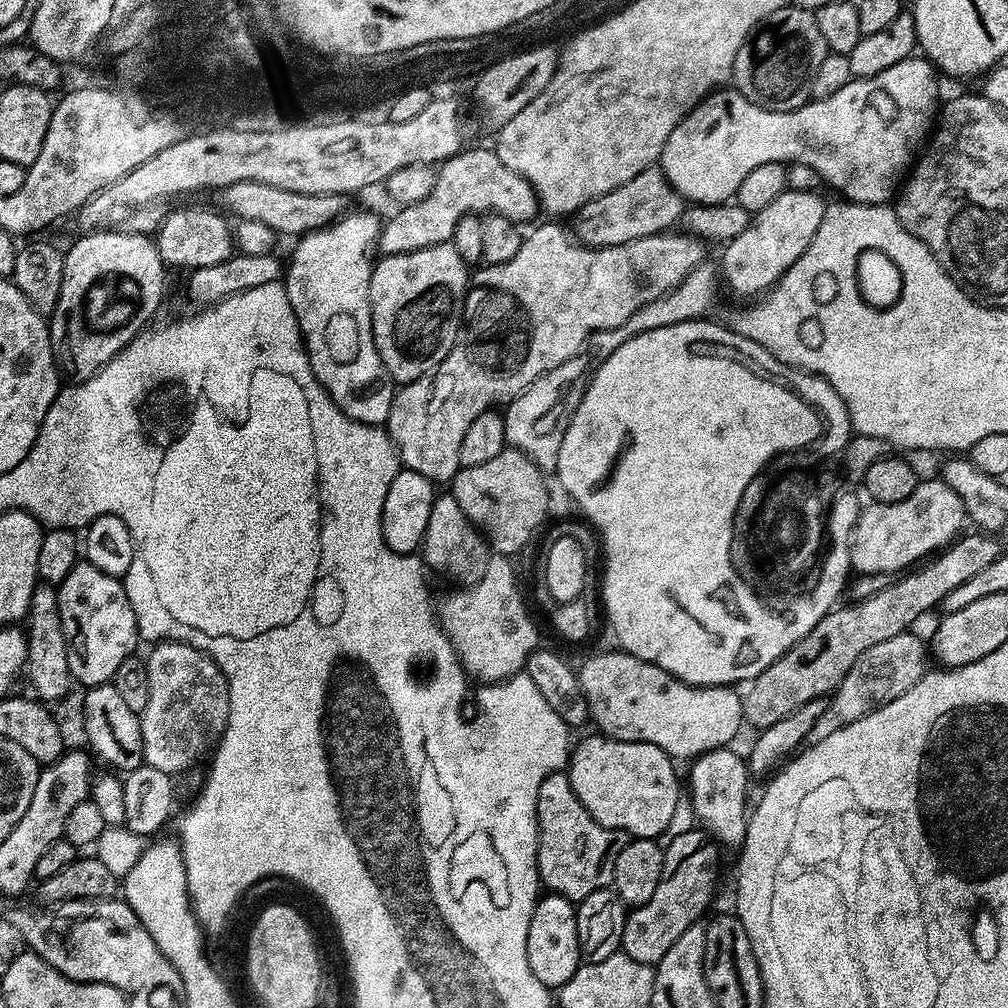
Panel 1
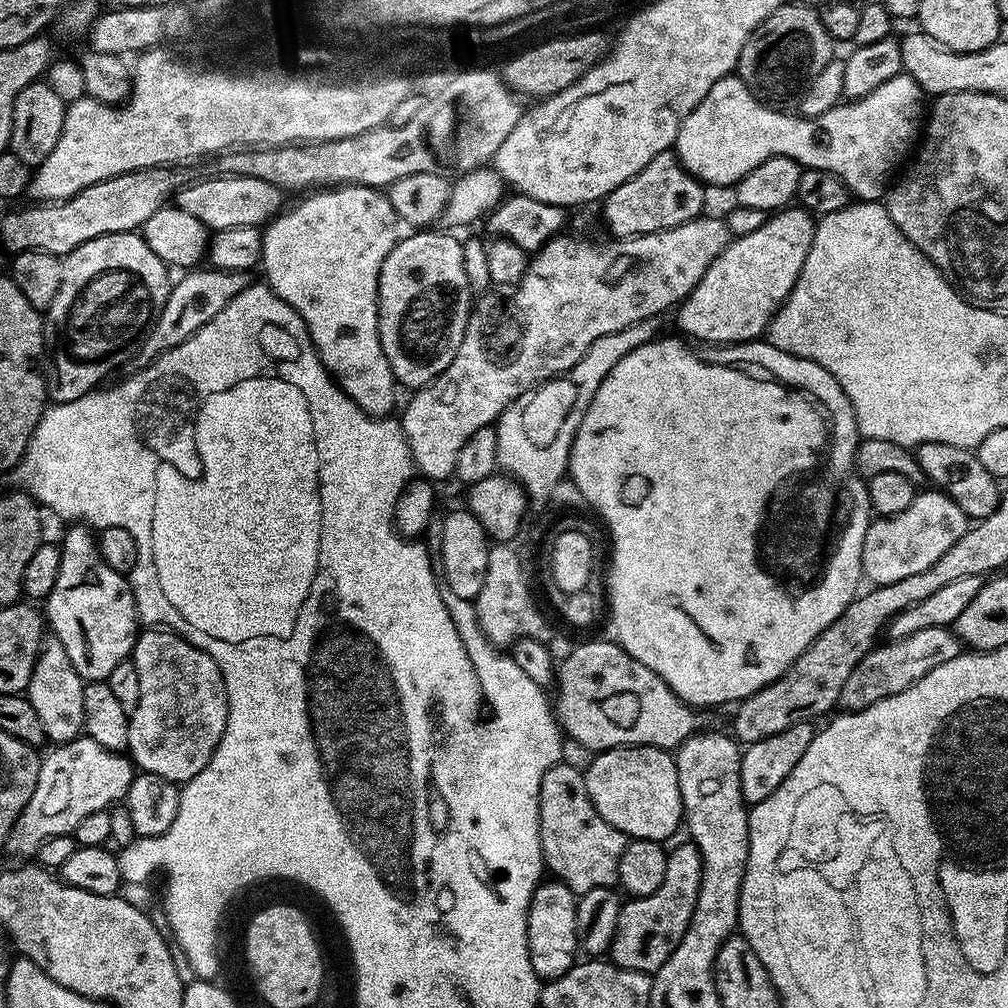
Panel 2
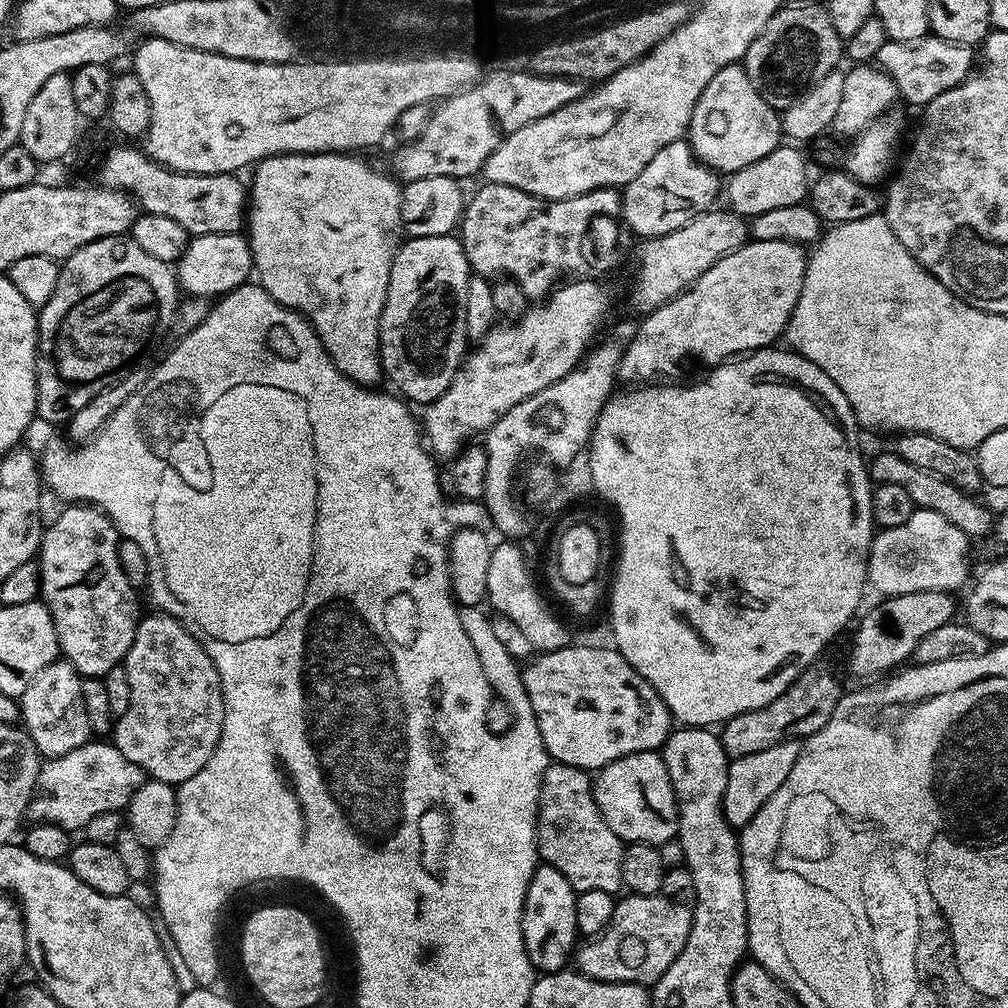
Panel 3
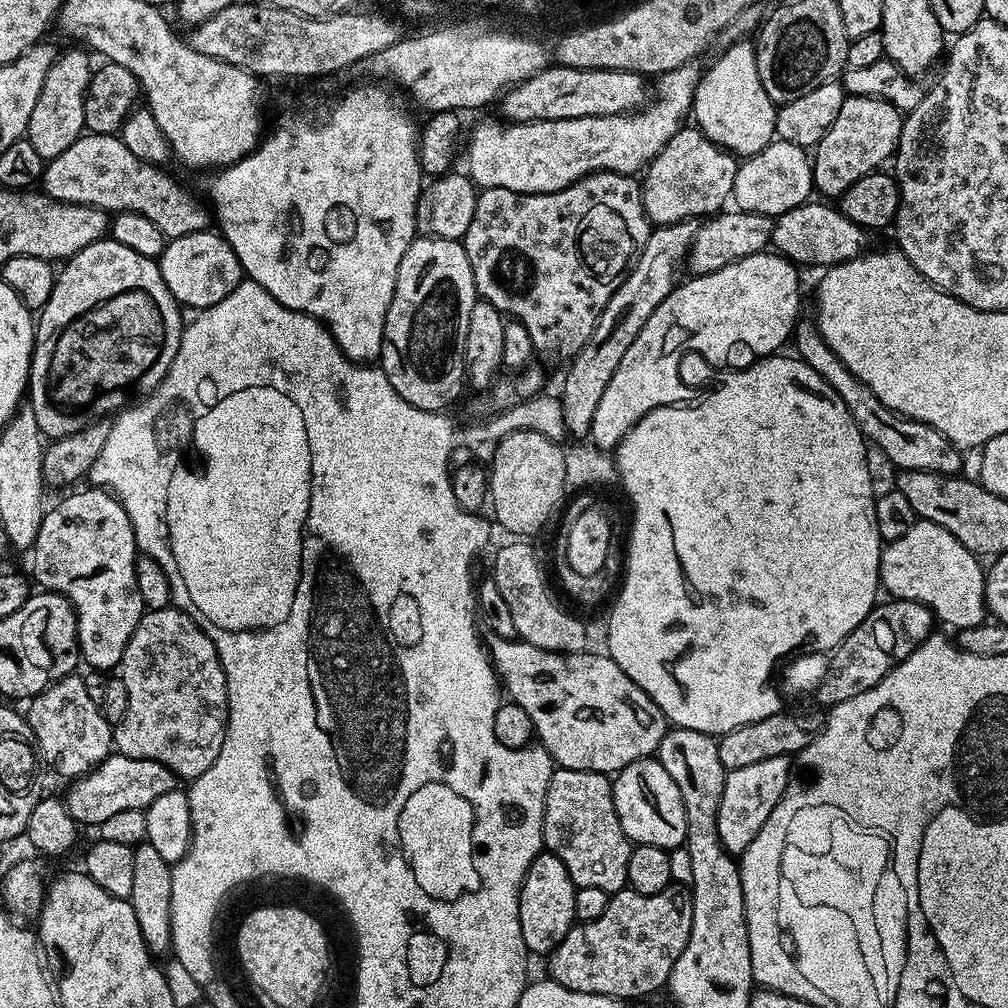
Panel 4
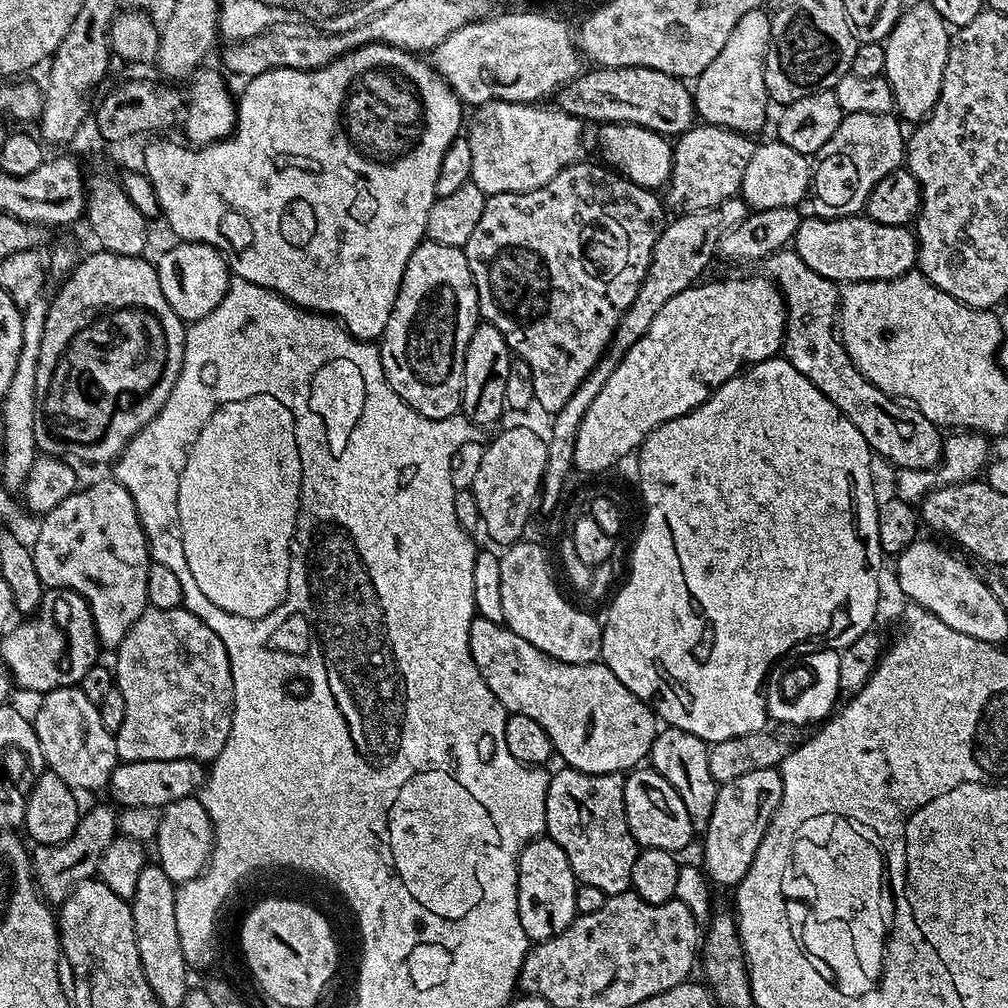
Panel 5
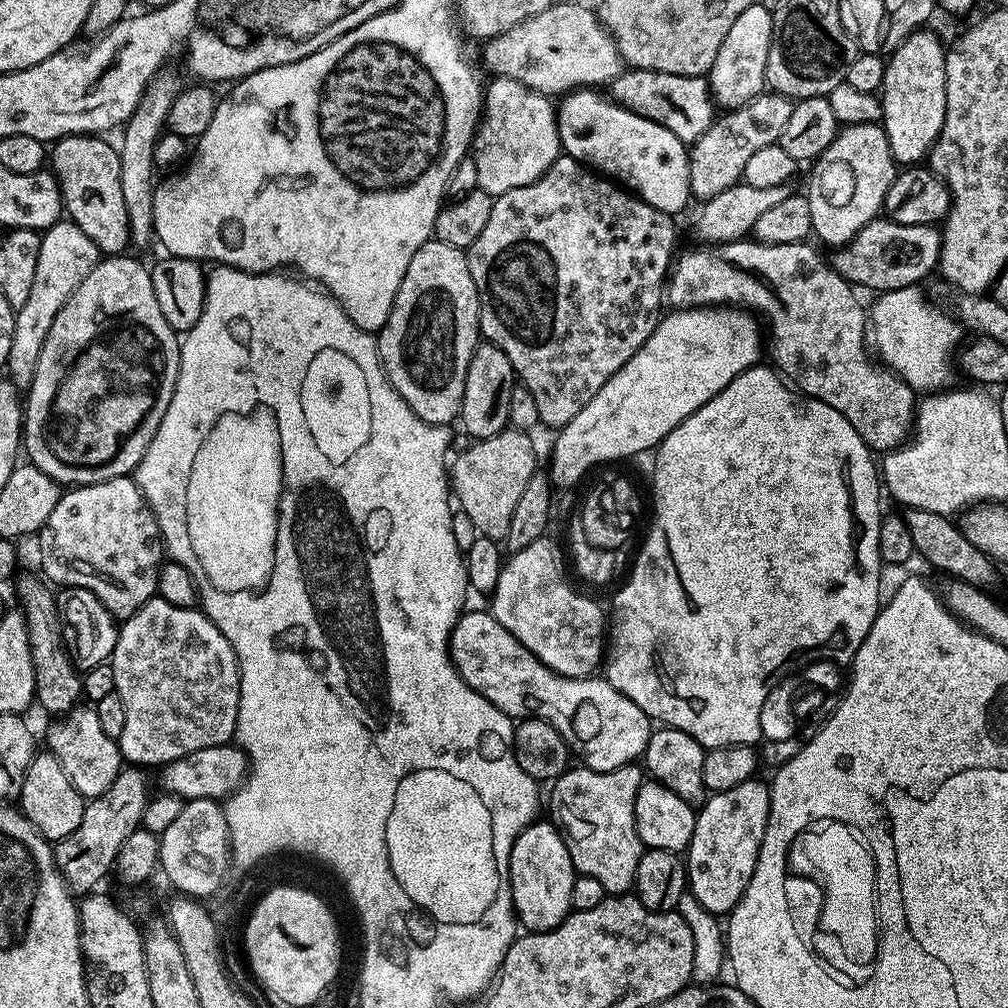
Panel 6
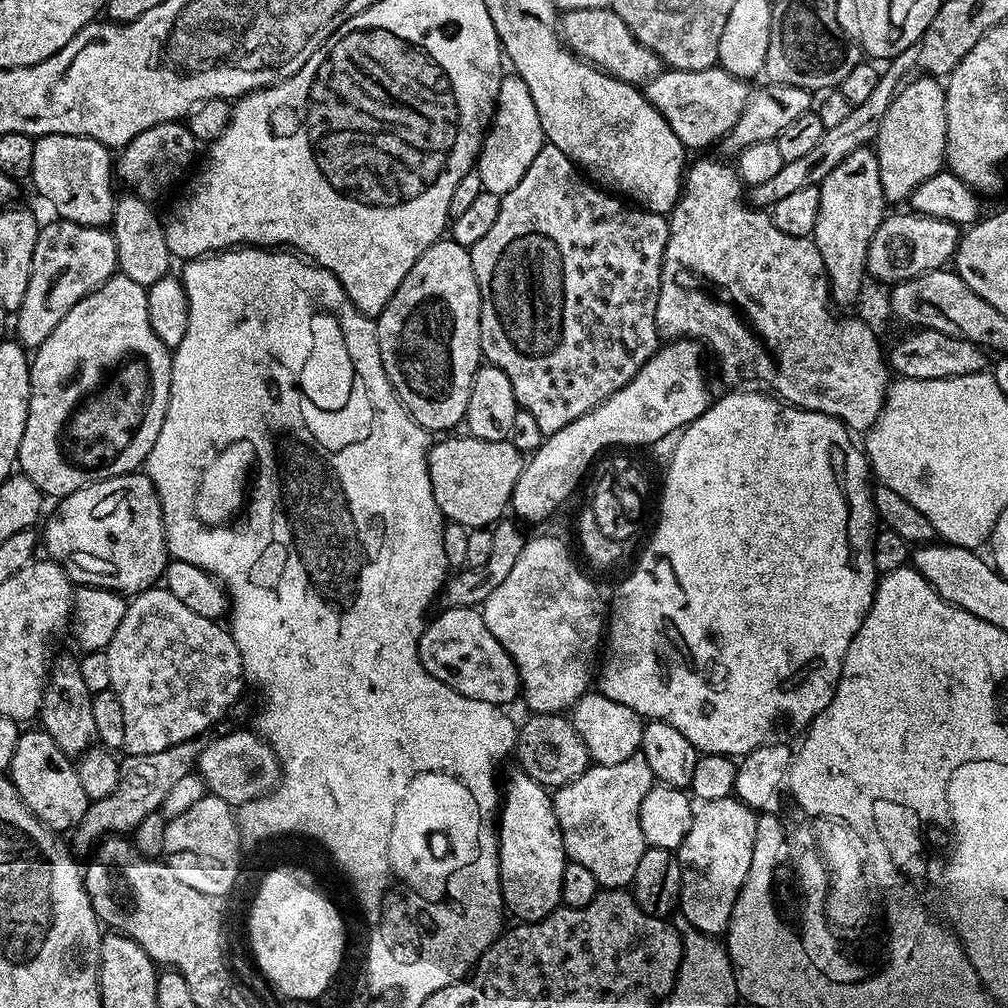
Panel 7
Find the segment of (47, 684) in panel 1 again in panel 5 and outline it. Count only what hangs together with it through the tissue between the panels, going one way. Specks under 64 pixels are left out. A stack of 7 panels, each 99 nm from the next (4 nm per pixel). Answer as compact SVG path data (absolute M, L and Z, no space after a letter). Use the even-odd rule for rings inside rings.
M78 686L56 688L43 693L34 715L34 727L38 734L38 756L45 760L47 771L58 774L66 786L77 793L107 789L116 769L116 737L102 726L100 709Z

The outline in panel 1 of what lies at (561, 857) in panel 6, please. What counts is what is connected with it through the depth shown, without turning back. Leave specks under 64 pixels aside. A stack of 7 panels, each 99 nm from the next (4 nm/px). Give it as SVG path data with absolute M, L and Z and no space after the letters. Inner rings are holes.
M544 894L537 899L526 934L526 962L530 962L534 978L538 978L538 982L550 990L559 990L563 984L570 982L570 978L574 978L582 961L578 946L576 904L573 901L555 894Z

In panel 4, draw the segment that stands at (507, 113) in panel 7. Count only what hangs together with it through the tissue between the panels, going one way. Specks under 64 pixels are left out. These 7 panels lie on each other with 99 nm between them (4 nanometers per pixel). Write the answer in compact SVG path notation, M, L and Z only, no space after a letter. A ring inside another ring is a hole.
M695 63L683 64L680 68L661 72L655 77L654 95L650 102L645 103L643 108L625 112L622 116L591 116L529 124L507 124L499 119L488 120L485 124L478 125L468 140L467 175L480 190L505 188L515 192L557 192L569 188L576 180L589 176L592 172L639 173L647 169L652 159L664 149L666 142L670 142L670 138L674 138L674 134L678 134L678 130L685 127L687 120L684 119L689 119L696 87L702 75L701 69L696 67Z

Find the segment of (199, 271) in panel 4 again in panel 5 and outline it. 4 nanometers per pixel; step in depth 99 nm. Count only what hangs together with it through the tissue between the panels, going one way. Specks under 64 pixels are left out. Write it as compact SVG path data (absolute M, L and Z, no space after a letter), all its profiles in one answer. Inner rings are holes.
M193 240L173 243L173 248L168 248L161 254L160 260L155 261L156 273L158 274L158 286L162 286L162 294L166 294L166 302L170 302L170 310L178 314L178 318L185 322L201 320L222 302L225 293L228 292L230 283L230 269L224 255L216 248L208 244L199 244Z

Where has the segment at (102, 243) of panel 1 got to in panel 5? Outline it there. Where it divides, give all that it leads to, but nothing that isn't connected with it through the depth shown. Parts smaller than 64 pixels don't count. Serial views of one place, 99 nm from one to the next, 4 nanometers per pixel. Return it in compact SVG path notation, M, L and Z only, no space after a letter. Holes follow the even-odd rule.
M96 250L93 256L88 256L79 261L76 267L68 273L66 279L63 281L64 284L56 292L56 297L51 297L48 313L46 314L46 330L42 330L42 350L38 350L38 394L36 395L36 415L37 418L34 422L34 438L36 439L36 447L43 455L46 456L58 456L69 462L77 462L81 460L84 464L108 464L111 465L115 461L116 457L124 453L124 447L129 444L131 440L141 432L141 430L153 420L158 413L162 410L162 406L166 406L166 398L170 398L170 390L174 390L174 382L178 378L180 368L184 365L184 333L186 331L185 321L178 318L178 314L174 314L174 310L170 310L170 302L166 302L166 294L162 294L162 286L158 286L158 274L156 273L155 263L147 262L146 259L139 256L126 257L122 254L112 253L103 250ZM44 415L48 416L61 416L64 420L44 420Z

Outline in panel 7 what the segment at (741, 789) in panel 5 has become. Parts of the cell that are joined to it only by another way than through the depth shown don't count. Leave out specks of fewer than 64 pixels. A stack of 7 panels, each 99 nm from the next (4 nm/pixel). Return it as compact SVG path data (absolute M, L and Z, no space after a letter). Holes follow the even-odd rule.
M735 795L718 798L718 802L700 804L695 809L690 830L678 849L678 912L688 919L687 927L705 932L707 936L719 937L727 933L734 902L750 874L757 819L757 813L737 800Z

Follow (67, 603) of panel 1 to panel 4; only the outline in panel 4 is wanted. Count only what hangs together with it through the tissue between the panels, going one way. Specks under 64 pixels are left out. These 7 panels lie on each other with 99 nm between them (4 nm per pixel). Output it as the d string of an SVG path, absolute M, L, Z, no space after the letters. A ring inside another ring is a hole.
M88 486L85 492L71 492L61 504L53 508L51 505L44 513L38 538L30 549L32 572L41 589L64 596L76 611L76 633L83 663L88 663L92 670L115 669L146 611L142 594L138 594L138 578L134 578L138 555L134 530L124 507L103 487Z

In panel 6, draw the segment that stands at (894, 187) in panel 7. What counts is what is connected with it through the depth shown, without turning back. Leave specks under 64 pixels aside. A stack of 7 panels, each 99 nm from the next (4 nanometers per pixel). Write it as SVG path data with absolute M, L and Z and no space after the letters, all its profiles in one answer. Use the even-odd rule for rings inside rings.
M917 30L892 51L887 57L886 78L884 87L879 93L880 105L884 111L882 127L890 142L892 156L900 166L916 166L931 152L938 134L942 130L942 122L946 118L946 48L940 45L940 40L929 30Z

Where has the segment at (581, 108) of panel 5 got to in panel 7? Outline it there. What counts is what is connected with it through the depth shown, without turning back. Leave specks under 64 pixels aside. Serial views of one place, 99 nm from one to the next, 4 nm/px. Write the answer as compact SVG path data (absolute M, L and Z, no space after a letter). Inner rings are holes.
M719 66L706 70L668 68L643 85L642 91L654 110L666 118L670 130L678 134L685 149L692 150L708 148L711 144L712 147L719 145L720 139L732 129L734 122L742 118L742 110L750 95L750 84Z

